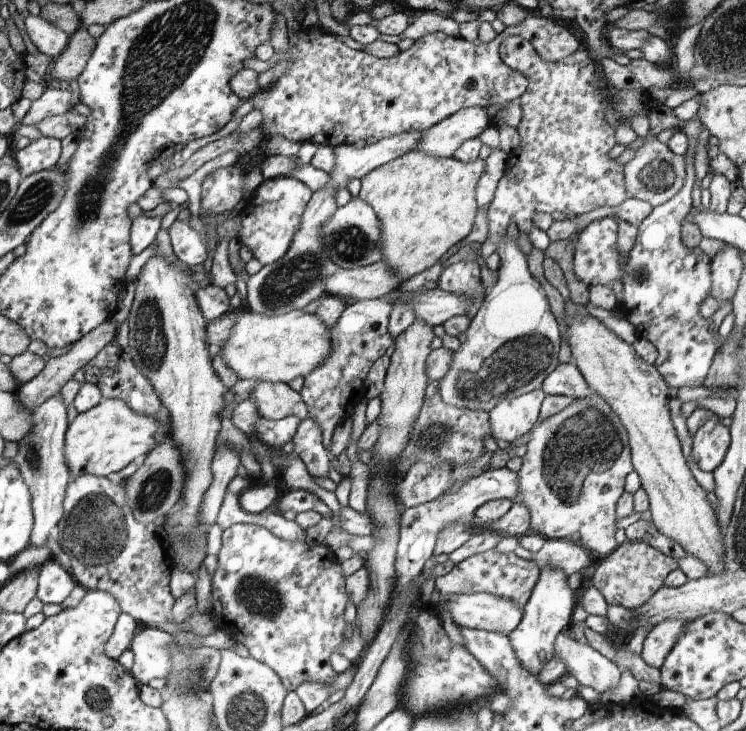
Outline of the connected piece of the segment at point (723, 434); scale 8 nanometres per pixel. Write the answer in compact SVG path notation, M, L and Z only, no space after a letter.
M710 416L693 437L691 461L704 472L714 472L722 464L730 446L729 428L720 424L716 416Z

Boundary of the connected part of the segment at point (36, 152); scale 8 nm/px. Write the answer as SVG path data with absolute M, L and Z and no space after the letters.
M41 137L18 149L13 154L12 161L17 165L23 177L56 166L62 152L61 139Z

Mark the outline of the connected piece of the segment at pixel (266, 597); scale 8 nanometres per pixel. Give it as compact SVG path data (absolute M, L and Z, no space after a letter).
M236 523L222 534L222 547L212 576L212 598L209 614L218 629L224 629L235 642L248 648L256 660L270 665L281 676L286 690L295 691L302 683L332 684L338 676L328 664L330 648L336 651L344 634L344 608L348 597L344 590L342 566L332 552L318 541L288 542L266 527L251 523Z

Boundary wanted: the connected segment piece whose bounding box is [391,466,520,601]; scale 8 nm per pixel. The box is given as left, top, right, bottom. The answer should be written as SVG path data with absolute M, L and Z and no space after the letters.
M507 466L500 469L487 469L477 477L465 482L456 492L444 494L436 500L415 507L405 508L400 520L397 560L394 560L396 567L395 590L391 600L396 600L396 596L404 588L408 588L412 582L416 582L416 578L420 578L426 560L434 555L438 534L444 528L456 524L471 525L475 520L477 508L494 499L513 501L518 494L518 488L520 488L518 472L512 472Z

